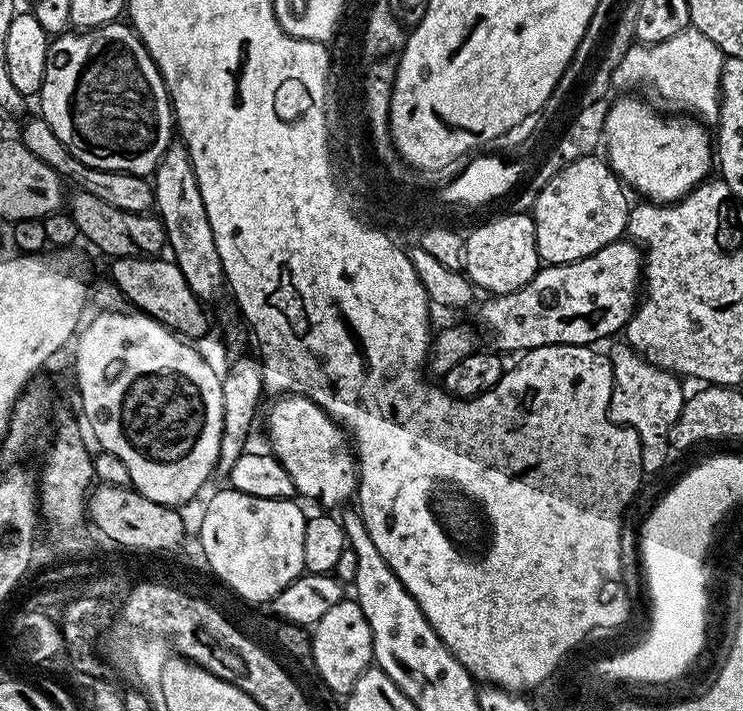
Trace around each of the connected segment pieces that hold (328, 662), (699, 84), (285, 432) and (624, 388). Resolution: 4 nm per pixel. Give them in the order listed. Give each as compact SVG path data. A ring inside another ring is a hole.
M343 598L332 606L314 625L311 633L314 662L323 687L332 692L347 694L354 682L373 663L372 635L366 622L366 614L356 605L355 599Z
M689 27L688 31L670 38L666 42L633 43L618 62L612 75L612 82L617 89L624 88L620 90L634 90L630 88L636 88L641 84L642 87L649 88L654 95L661 96L672 107L669 109L680 114L695 114L704 122L709 122L708 120L716 122L720 118L720 72L724 69L725 59L724 53L720 51L717 44L710 42L710 38L706 38L706 34L702 34L696 28Z
M284 394L272 404L268 412L268 440L272 443L271 455L290 474L290 482L294 482L297 493L308 500L320 500L321 509L336 510L348 499L355 497L358 492L358 465L356 453L350 443L350 437L336 421L326 415L310 398L295 394Z
M624 342L607 349L606 355L612 363L612 393L608 403L608 416L615 424L621 424L623 428L629 428L638 434L645 473L660 472L668 460L668 452L670 453L668 435L674 422L678 422L678 414L682 414L686 399L686 391L680 385L683 384L681 377L651 364Z

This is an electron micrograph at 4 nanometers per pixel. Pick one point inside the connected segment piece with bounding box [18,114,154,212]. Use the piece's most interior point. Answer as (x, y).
(129, 192)

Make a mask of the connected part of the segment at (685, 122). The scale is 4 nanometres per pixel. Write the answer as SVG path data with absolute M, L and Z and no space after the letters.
M624 94L621 100L612 100L608 106L608 113L606 114L606 126L604 127L604 138L603 143L606 145L608 144L608 156L606 155L607 163L610 165L613 172L616 173L617 176L620 177L621 181L629 189L637 188L638 191L641 192L643 199L648 202L655 202L658 204L672 204L676 200L680 200L685 196L688 192L693 192L699 184L703 184L705 180L709 179L710 173L708 172L711 170L713 171L714 168L714 140L708 137L708 132L703 123L699 119L696 118L681 118L679 115L676 114L668 114L672 116L664 117L659 116L658 113L655 112L654 109L650 108L644 101L642 100L634 100L632 97L633 95Z

